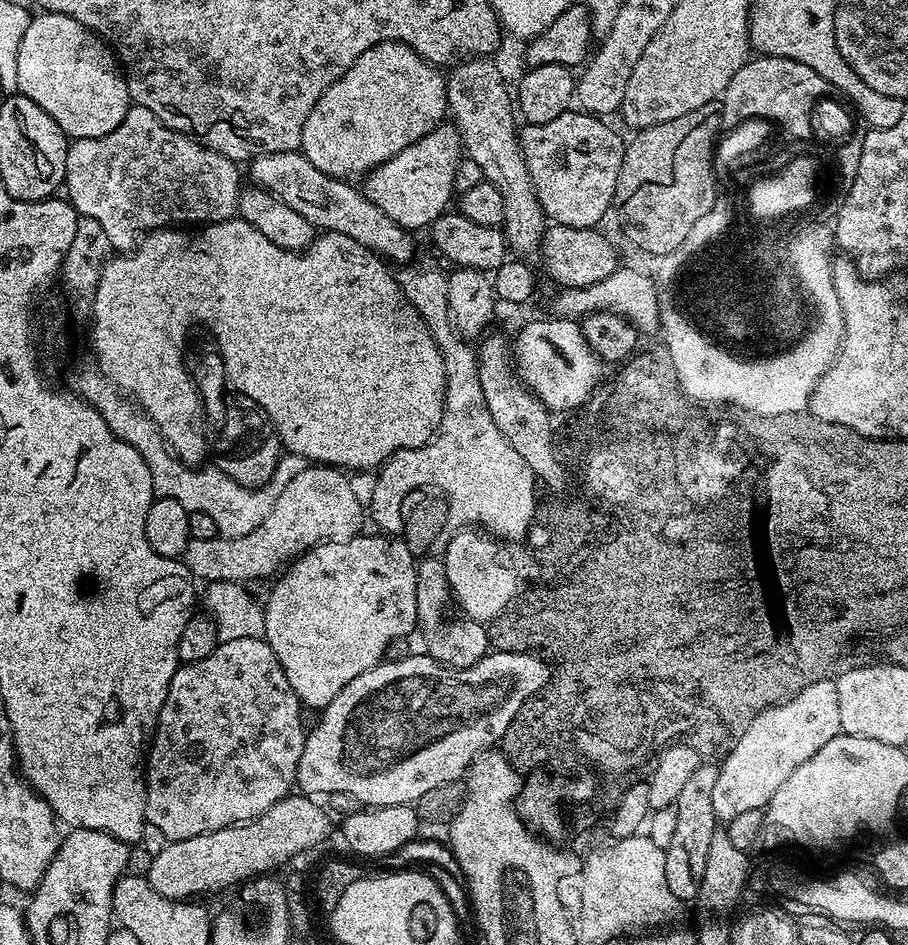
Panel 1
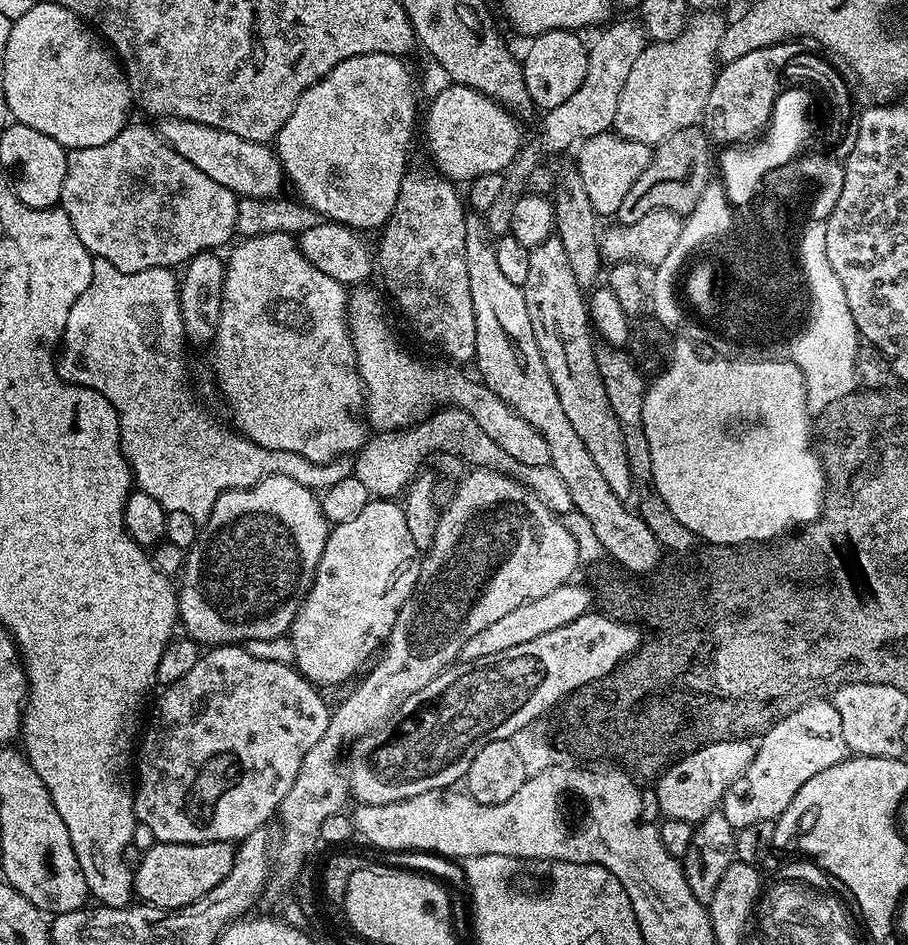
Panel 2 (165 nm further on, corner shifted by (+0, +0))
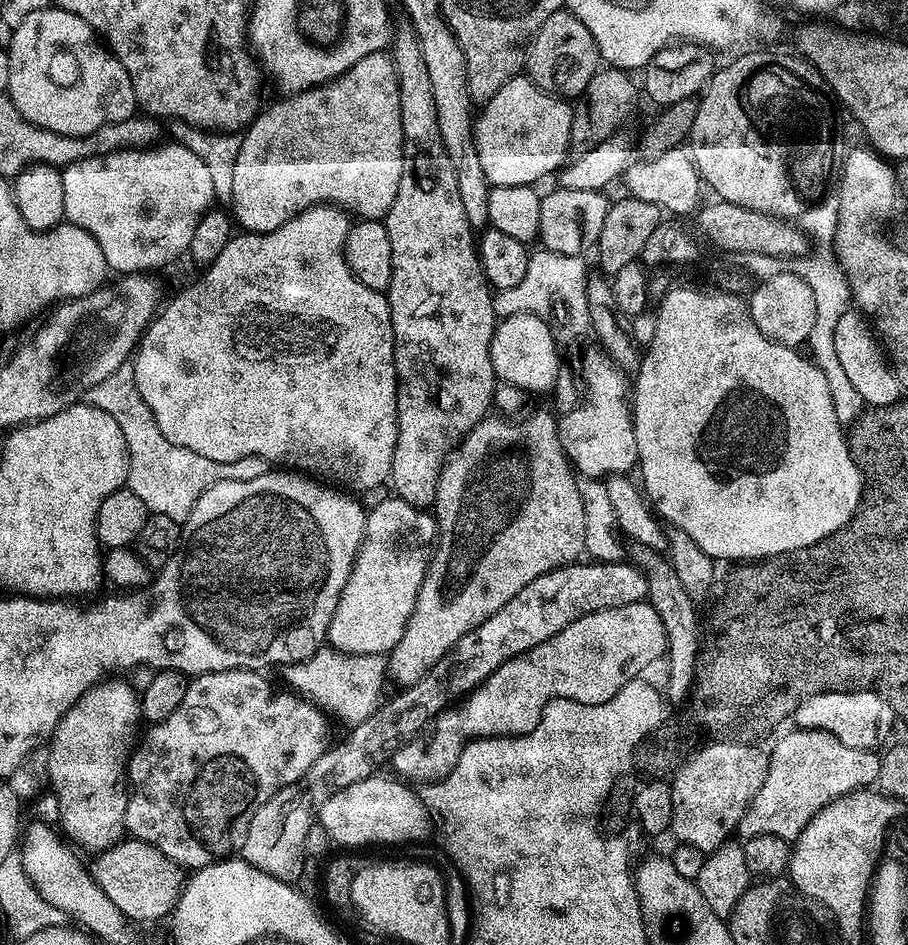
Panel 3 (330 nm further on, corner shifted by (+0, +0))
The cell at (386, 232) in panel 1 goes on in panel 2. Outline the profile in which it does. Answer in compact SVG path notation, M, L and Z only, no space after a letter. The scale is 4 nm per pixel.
M163 117L158 124L160 136L176 153L207 174L214 182L221 183L237 197L251 200L277 199L283 192L286 177L275 151L268 145L239 138L238 134L210 127L188 119Z

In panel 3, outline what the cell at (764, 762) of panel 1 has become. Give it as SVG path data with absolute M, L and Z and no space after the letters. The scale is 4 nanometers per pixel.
M818 728L791 731L770 748L768 773L738 827L744 840L758 834L778 834L778 838L794 842L810 818L831 800L867 789L880 779L880 756L875 751L846 746L846 742Z

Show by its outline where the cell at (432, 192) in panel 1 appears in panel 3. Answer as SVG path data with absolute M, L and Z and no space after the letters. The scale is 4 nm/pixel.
M521 74L506 82L506 86L502 86L502 90L498 90L481 108L484 109L481 112L479 109L474 120L474 131L478 159L482 161L482 170L486 170L489 185L535 185L536 180L542 179L547 172L555 173L565 163L564 158L569 157L573 105L567 99L544 92L527 75Z

